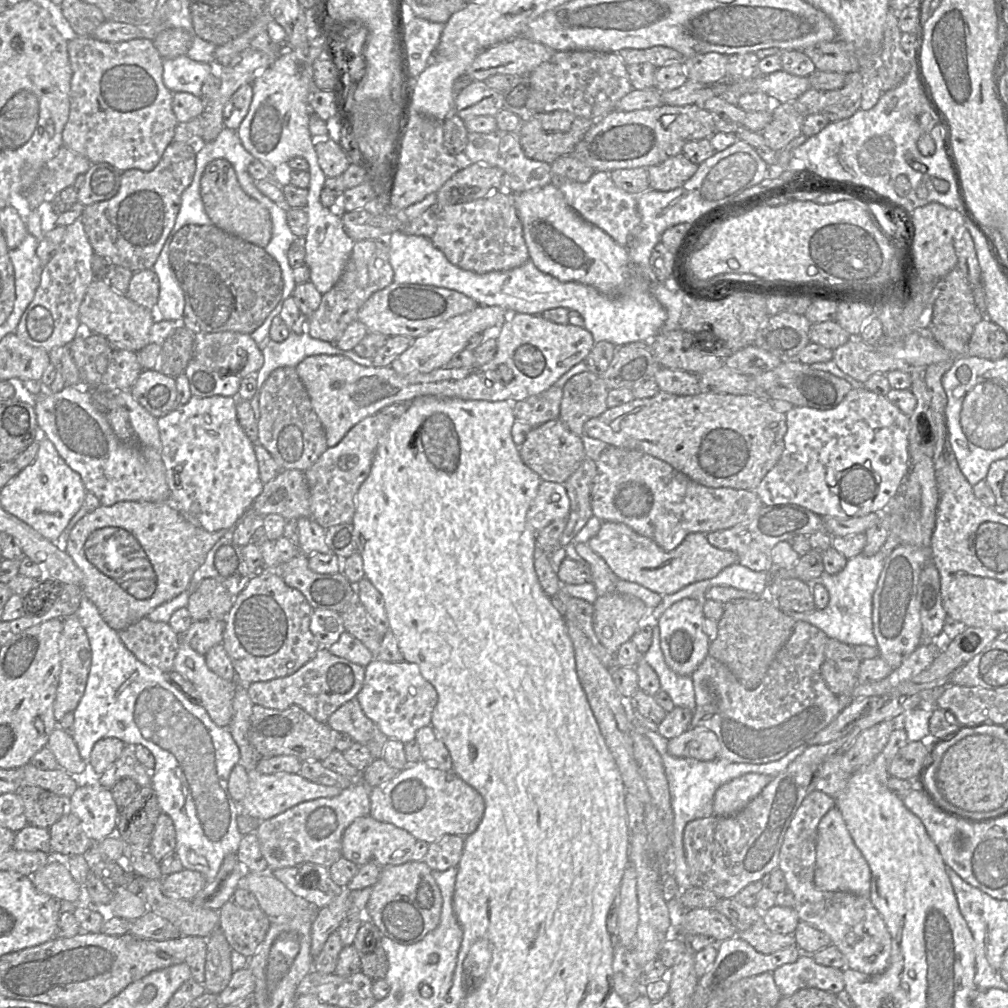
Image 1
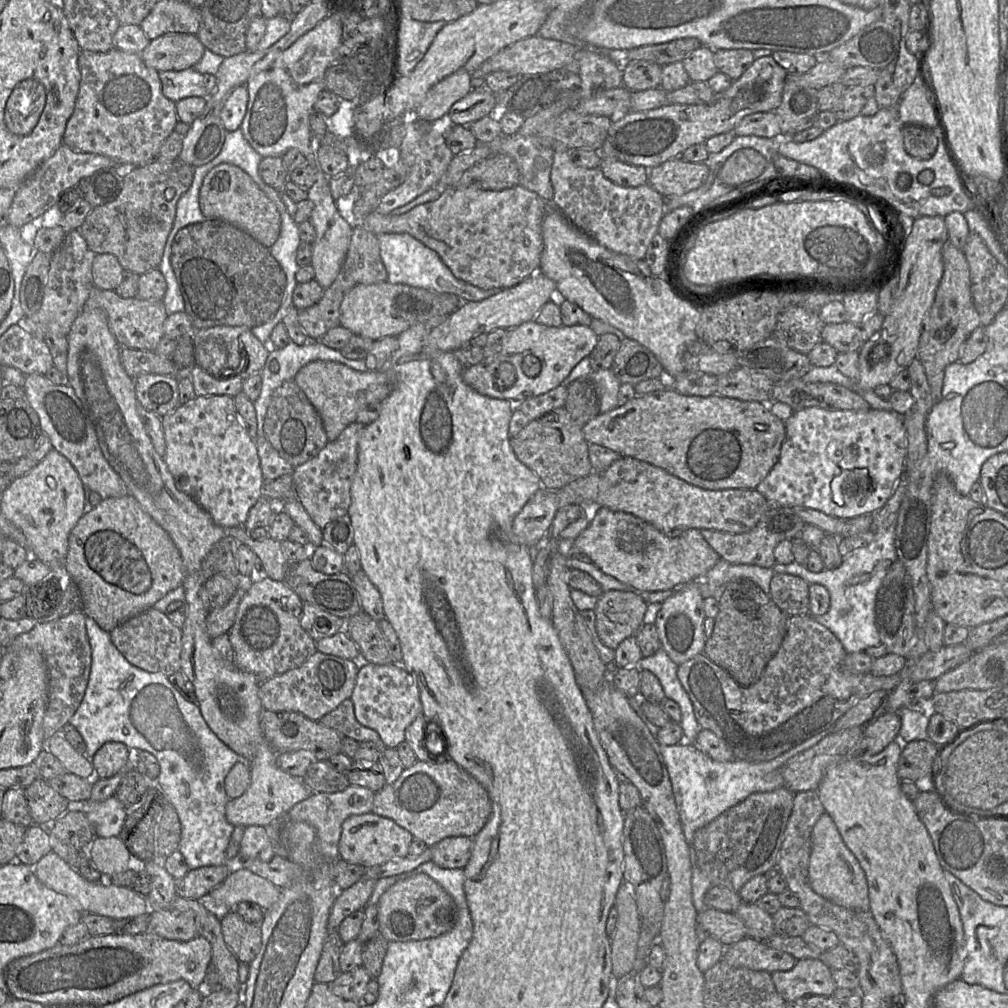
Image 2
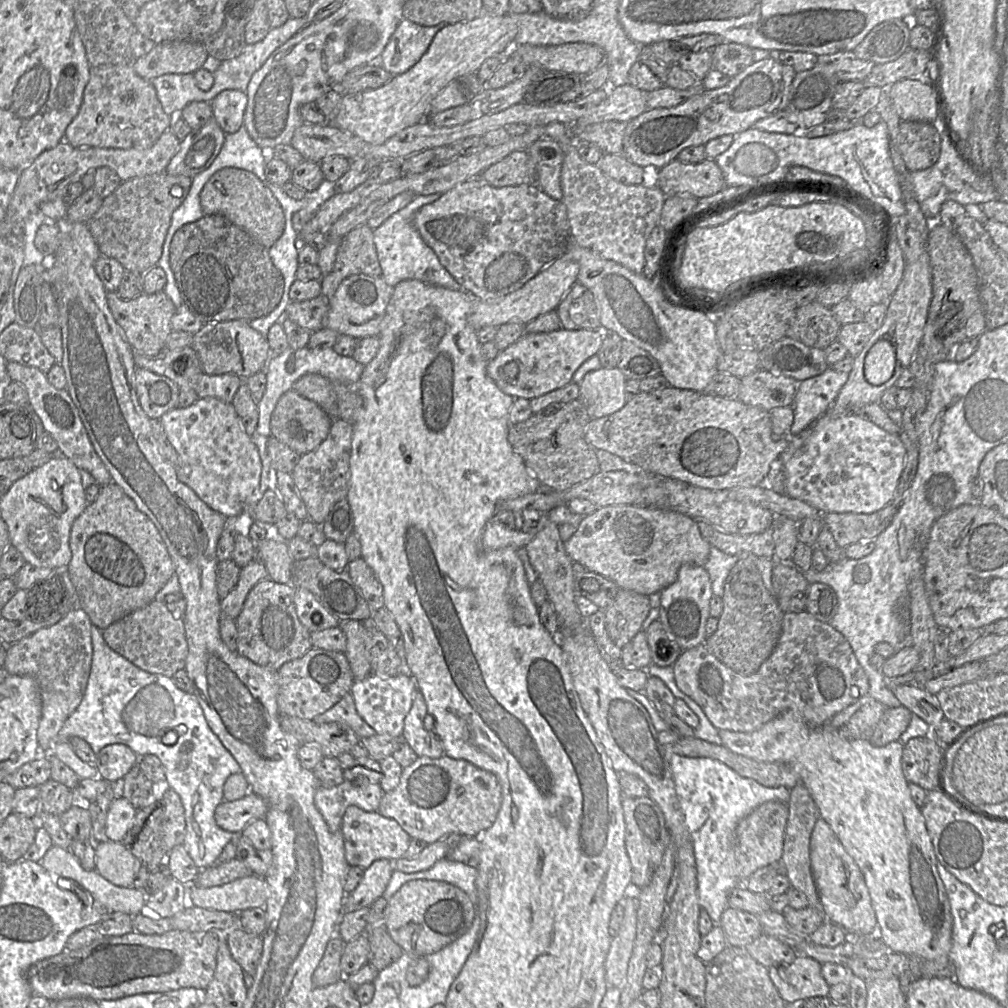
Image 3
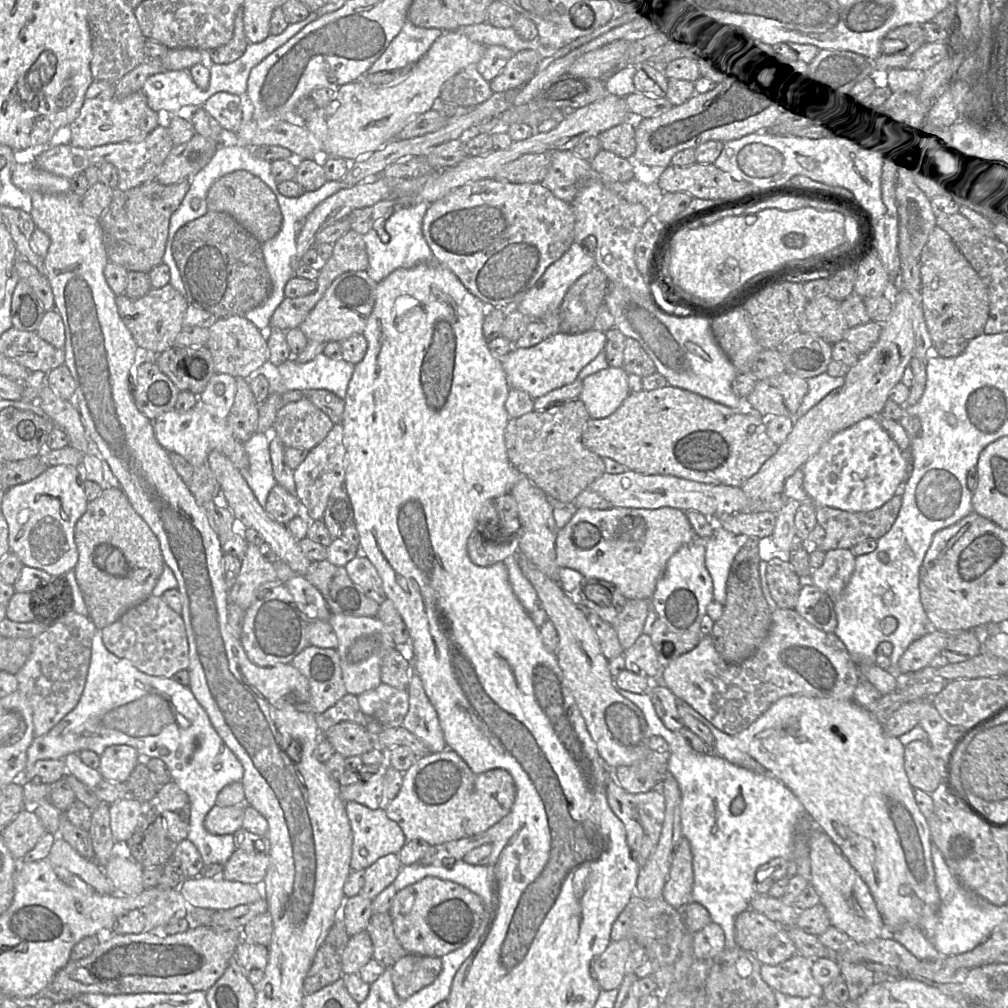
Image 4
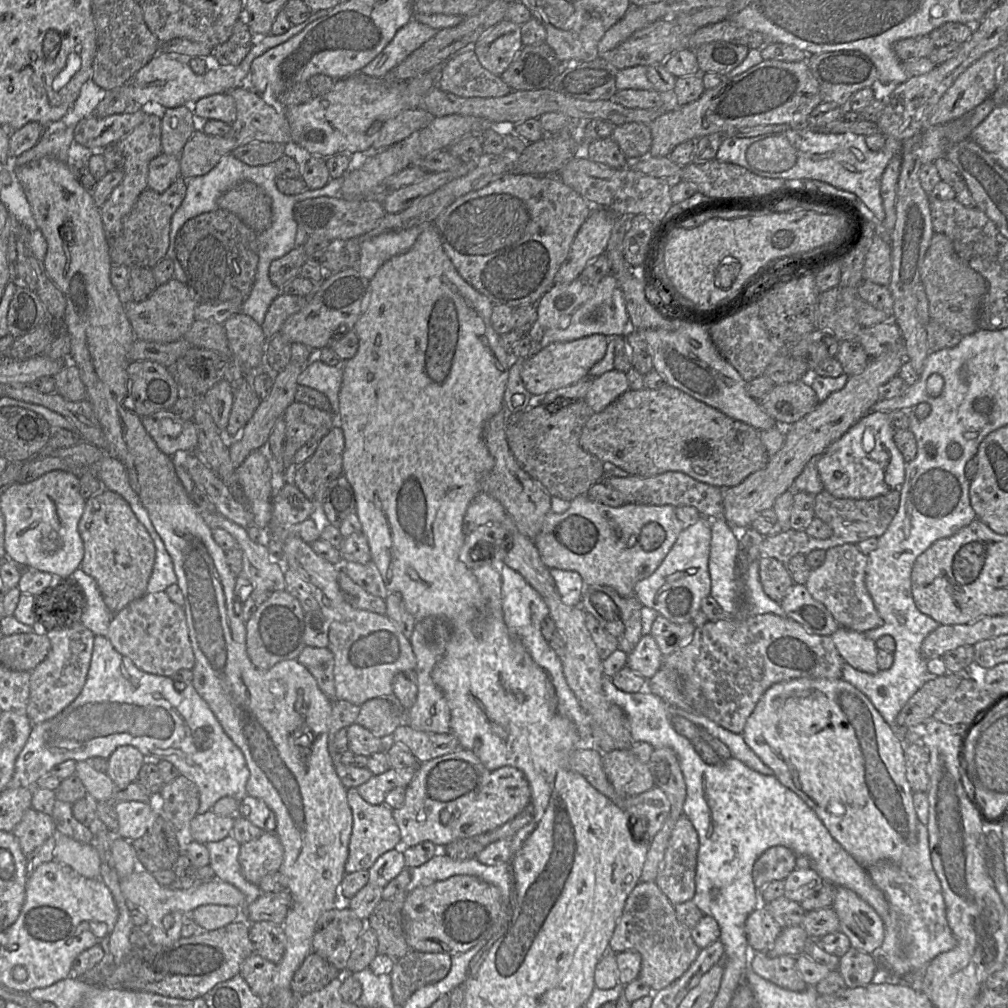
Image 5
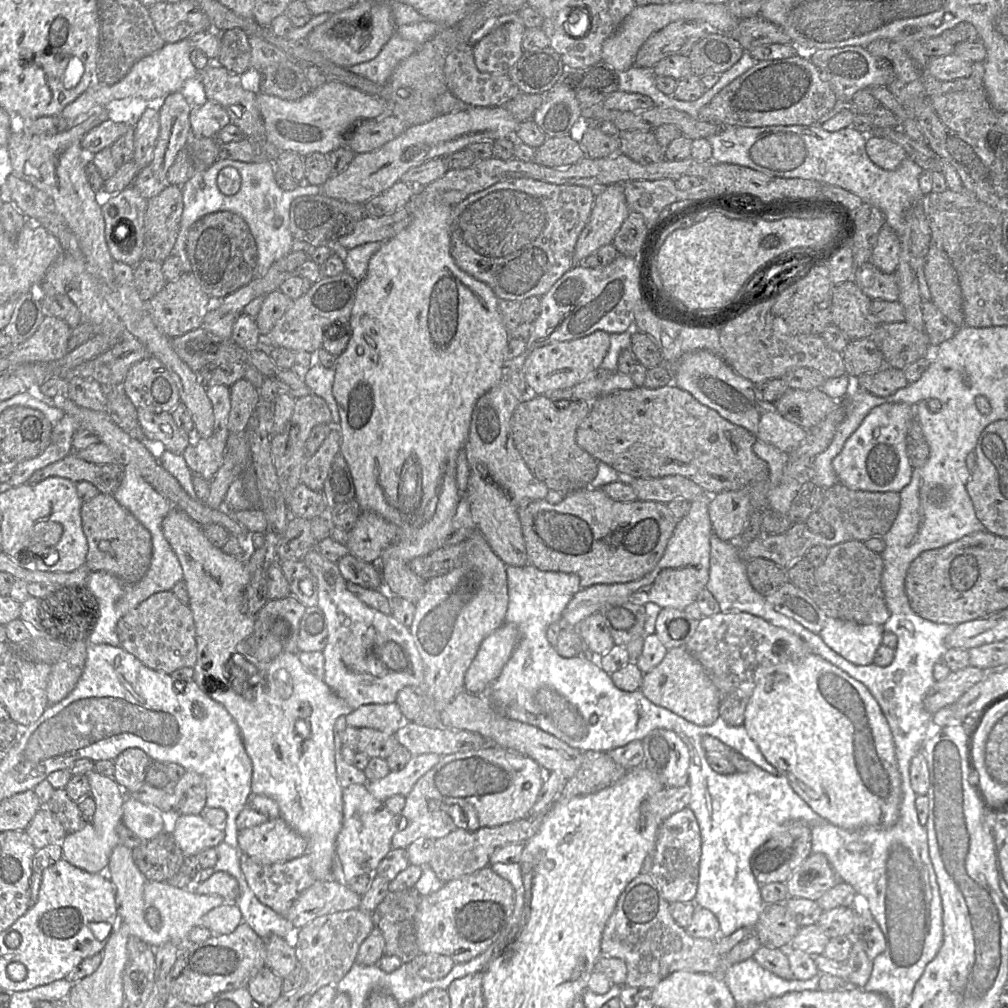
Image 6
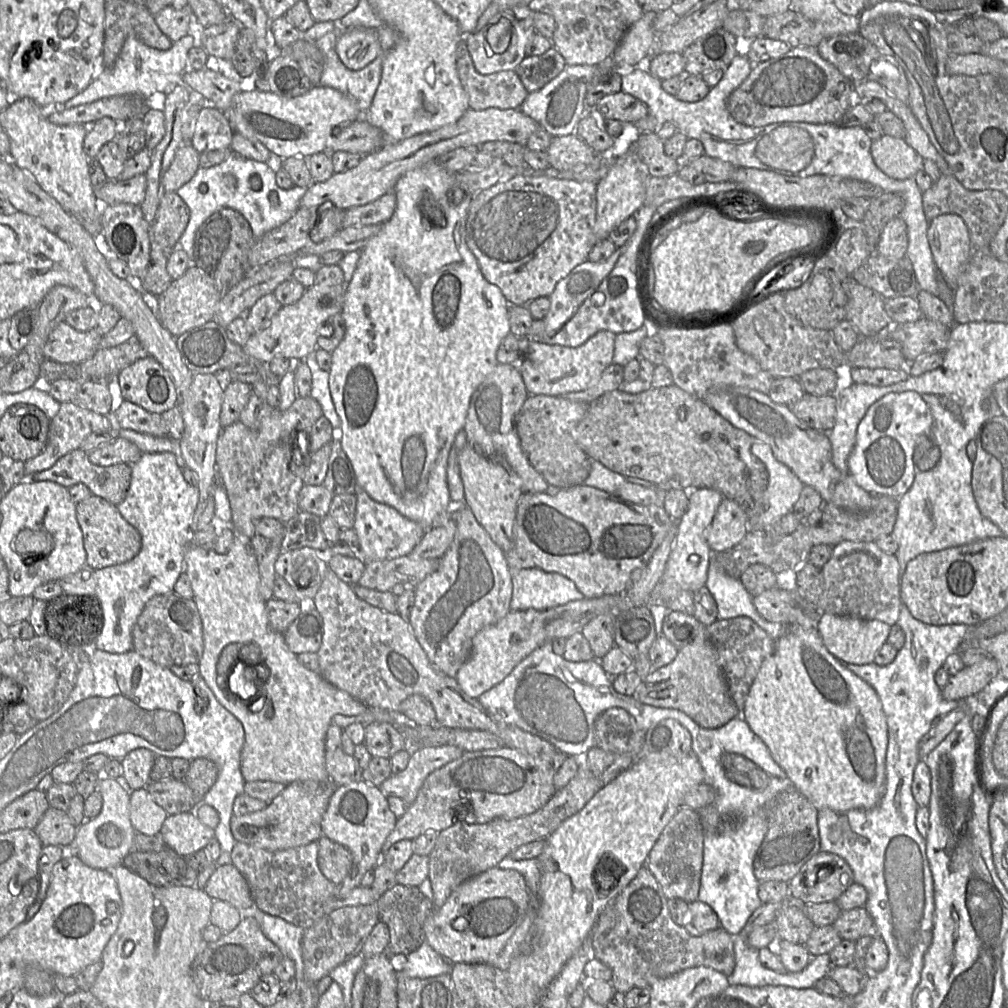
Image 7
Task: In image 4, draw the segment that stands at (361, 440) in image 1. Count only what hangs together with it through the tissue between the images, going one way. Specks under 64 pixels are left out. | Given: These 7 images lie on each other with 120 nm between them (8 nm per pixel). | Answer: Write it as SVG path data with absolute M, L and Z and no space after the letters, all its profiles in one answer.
M335 424L325 439L311 449L305 460L294 470L295 495L301 502L302 513L309 521L322 520L332 490L344 486L346 448L343 438L342 424Z

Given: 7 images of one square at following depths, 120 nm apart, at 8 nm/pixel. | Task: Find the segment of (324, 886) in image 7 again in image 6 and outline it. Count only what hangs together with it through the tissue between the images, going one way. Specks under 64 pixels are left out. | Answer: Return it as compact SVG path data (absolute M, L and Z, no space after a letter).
M240 851L240 867L258 900L284 917L296 898L316 881L311 874L310 858L306 853L286 862L263 864Z

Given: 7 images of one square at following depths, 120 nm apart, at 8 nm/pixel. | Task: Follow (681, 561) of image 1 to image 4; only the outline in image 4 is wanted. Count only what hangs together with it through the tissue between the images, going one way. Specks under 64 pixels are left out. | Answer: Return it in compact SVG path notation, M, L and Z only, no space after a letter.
M576 508L570 521L557 532L556 563L559 568L571 568L580 572L585 578L612 583L627 600L650 600L657 582L665 573L669 558L681 546L696 539L698 538L686 517L686 512L678 508Z

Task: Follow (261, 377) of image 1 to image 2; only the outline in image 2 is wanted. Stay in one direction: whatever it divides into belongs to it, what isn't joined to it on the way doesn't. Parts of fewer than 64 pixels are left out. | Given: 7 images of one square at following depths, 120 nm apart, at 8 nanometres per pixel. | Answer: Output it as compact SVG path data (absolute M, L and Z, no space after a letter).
M290 341L288 345L282 349L270 347L268 358L266 359L265 365L260 372L262 377L261 392L257 400L254 401L257 418L257 436L264 436L264 420L272 392L284 382L294 380L295 375L303 366L317 360L341 363L359 372L369 371L364 360L347 359L341 354L341 352L325 346L320 341L308 341L302 346Z

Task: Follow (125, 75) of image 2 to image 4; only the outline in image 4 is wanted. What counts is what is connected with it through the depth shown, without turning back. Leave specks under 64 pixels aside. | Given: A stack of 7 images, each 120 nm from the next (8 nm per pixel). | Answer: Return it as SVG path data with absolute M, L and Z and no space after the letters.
M93 80L87 89L78 116L69 125L69 143L71 145L94 148L105 144L140 141L159 125L158 113L149 107L147 98L142 91L118 98L115 94L115 84Z

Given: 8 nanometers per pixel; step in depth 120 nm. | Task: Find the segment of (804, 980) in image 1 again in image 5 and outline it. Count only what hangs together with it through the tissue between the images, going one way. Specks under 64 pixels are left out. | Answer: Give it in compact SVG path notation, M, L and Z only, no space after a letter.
M751 952L751 968L781 988L801 992L808 987L797 970L796 957L782 955L771 958L766 952Z

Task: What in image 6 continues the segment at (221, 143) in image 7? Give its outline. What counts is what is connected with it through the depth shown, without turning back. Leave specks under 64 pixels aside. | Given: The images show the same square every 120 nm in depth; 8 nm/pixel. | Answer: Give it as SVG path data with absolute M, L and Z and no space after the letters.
M211 100L190 111L192 138L216 138L218 132L229 123L226 110Z

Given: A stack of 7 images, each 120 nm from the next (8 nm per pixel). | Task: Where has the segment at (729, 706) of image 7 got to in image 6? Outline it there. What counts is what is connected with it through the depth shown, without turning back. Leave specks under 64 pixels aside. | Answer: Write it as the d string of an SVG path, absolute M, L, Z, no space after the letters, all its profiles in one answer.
M685 646L668 650L661 663L643 675L640 691L653 704L698 726L710 726L720 717L717 689Z

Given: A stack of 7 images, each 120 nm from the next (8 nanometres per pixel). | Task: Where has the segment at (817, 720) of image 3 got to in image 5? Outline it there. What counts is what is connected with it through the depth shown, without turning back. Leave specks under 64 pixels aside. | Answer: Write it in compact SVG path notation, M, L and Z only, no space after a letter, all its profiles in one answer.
M763 613L748 617L724 615L696 627L691 641L663 659L663 666L676 671L682 692L696 713L700 713L723 728L741 734L748 717L764 692L772 685L796 678L842 678L845 661L830 636L806 631L789 617Z

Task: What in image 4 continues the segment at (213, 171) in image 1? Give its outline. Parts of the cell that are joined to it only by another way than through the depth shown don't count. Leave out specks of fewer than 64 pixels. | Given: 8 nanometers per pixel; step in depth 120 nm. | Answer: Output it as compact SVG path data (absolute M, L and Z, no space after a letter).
M238 170L222 176L209 188L208 211L230 214L262 244L274 238L282 227L282 213L274 192L260 178Z

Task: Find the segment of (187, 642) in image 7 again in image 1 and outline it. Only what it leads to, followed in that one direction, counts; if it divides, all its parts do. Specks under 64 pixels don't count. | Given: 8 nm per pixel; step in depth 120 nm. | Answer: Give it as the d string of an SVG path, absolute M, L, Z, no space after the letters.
M144 617L117 632L126 648L139 661L164 673L173 671L181 636L171 628L169 623L154 622Z

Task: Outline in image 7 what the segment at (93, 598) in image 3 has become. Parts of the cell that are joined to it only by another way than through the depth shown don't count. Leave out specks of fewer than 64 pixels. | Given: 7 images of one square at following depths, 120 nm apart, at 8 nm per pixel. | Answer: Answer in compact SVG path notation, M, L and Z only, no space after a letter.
M92 494L77 503L77 520L83 533L86 563L95 570L128 562L141 551L139 531L121 515L116 505L102 497Z

